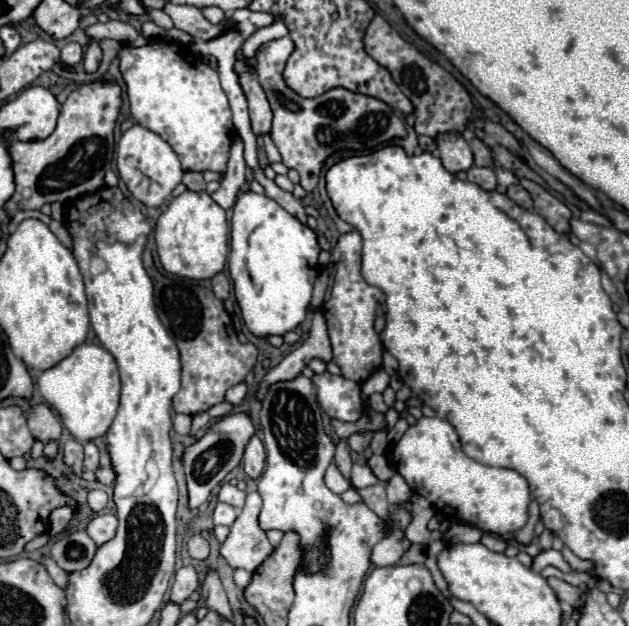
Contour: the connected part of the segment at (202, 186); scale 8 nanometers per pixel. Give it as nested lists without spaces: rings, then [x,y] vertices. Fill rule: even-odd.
[[[188,171],[188,173],[184,173],[182,183],[184,183],[184,185],[190,189],[190,191],[206,191],[206,181],[204,181],[202,173]]]

